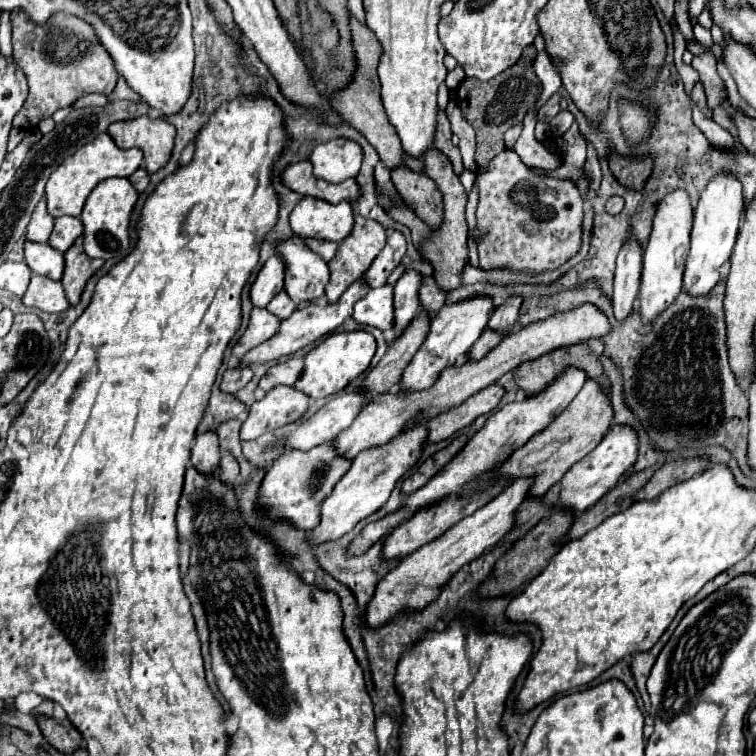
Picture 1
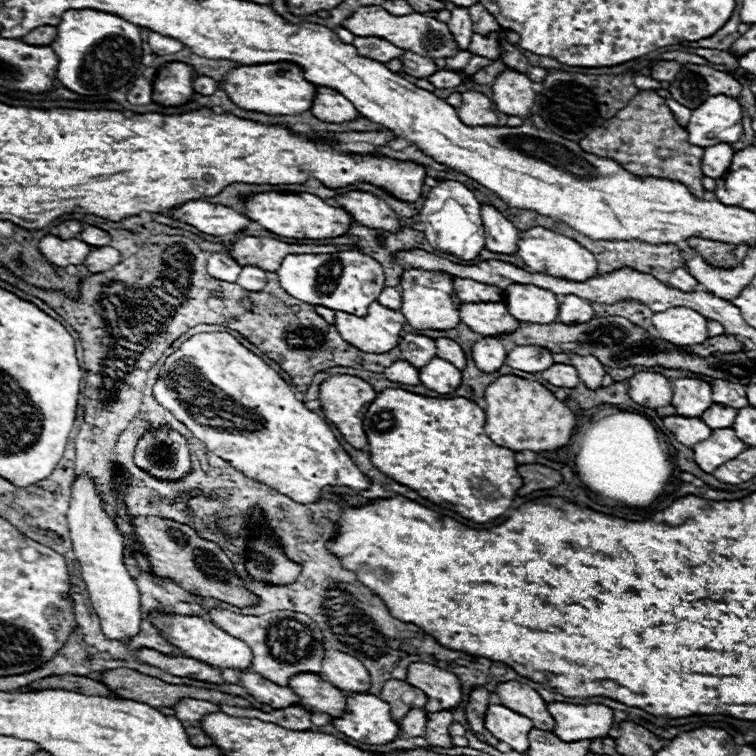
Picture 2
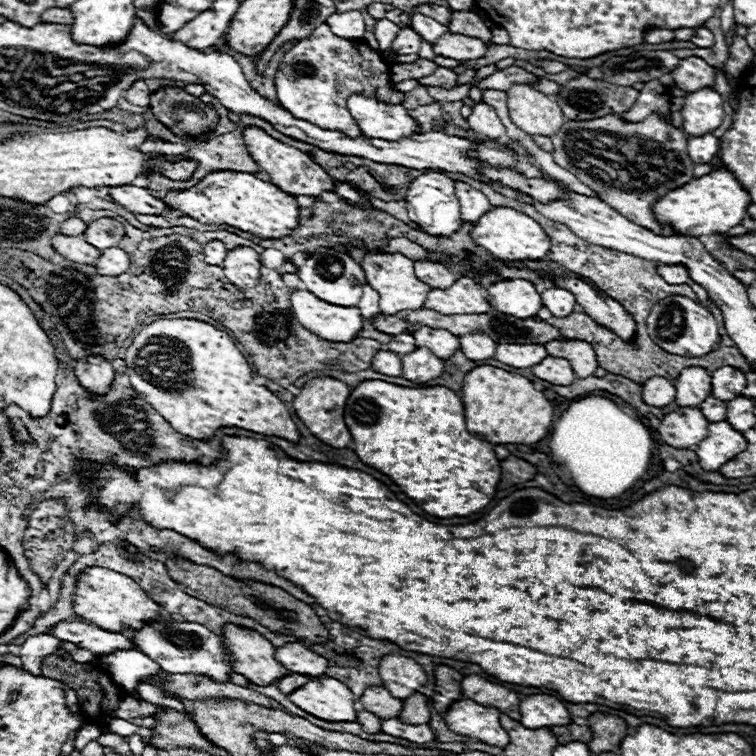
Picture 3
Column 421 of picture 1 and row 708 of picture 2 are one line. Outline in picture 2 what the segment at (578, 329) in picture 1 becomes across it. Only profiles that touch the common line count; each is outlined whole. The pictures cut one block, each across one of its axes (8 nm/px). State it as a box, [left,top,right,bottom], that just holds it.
[380,680,426,720]

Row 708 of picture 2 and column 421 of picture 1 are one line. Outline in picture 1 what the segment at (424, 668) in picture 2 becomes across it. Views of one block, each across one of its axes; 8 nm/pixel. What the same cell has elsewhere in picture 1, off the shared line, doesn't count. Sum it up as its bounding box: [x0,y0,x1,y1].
[306,426,428,546]

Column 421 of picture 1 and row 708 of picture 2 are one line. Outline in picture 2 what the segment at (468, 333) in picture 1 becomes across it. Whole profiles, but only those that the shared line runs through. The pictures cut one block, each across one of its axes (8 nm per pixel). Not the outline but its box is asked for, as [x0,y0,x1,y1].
[334,694,400,744]

